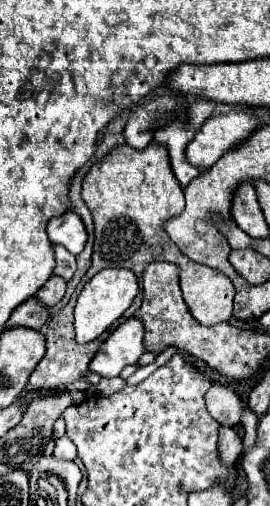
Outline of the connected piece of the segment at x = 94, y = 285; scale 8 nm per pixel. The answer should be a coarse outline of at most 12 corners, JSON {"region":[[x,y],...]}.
{"region":[[102,269],[78,295],[76,341],[102,335],[138,295],[126,269]]}

